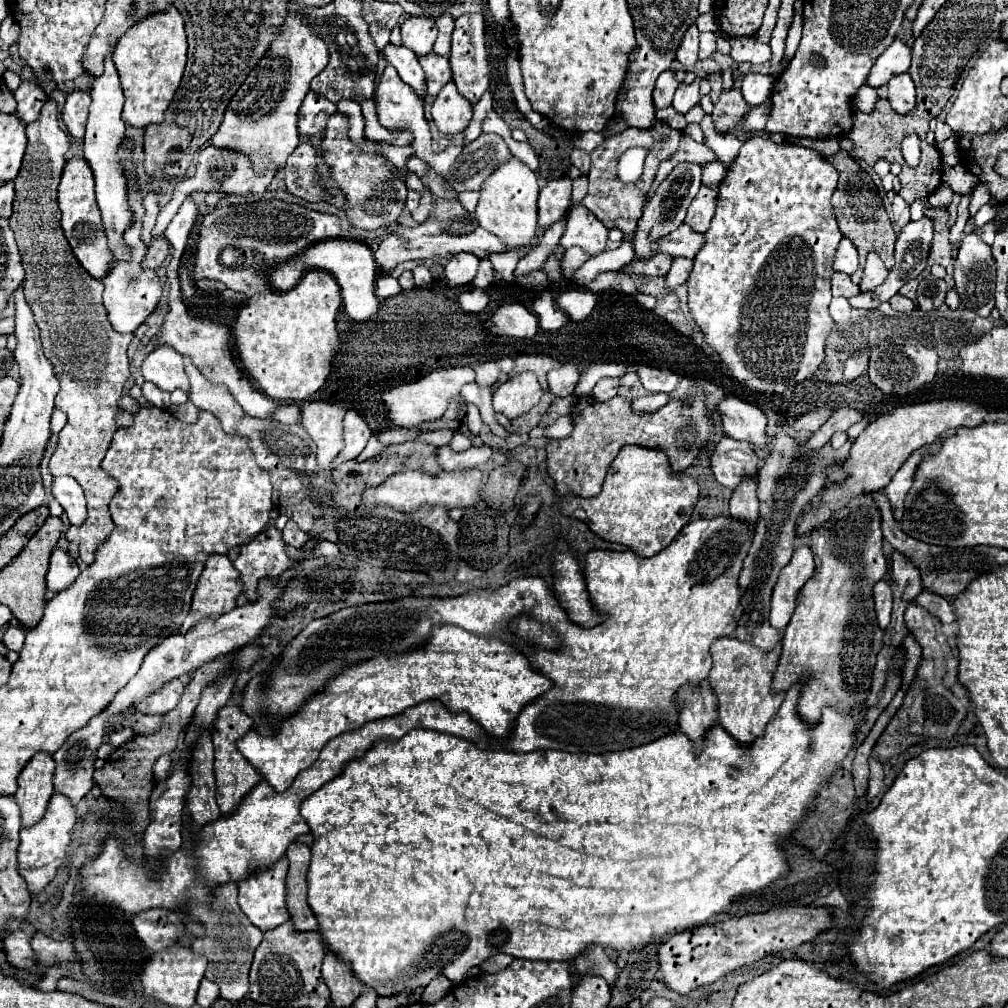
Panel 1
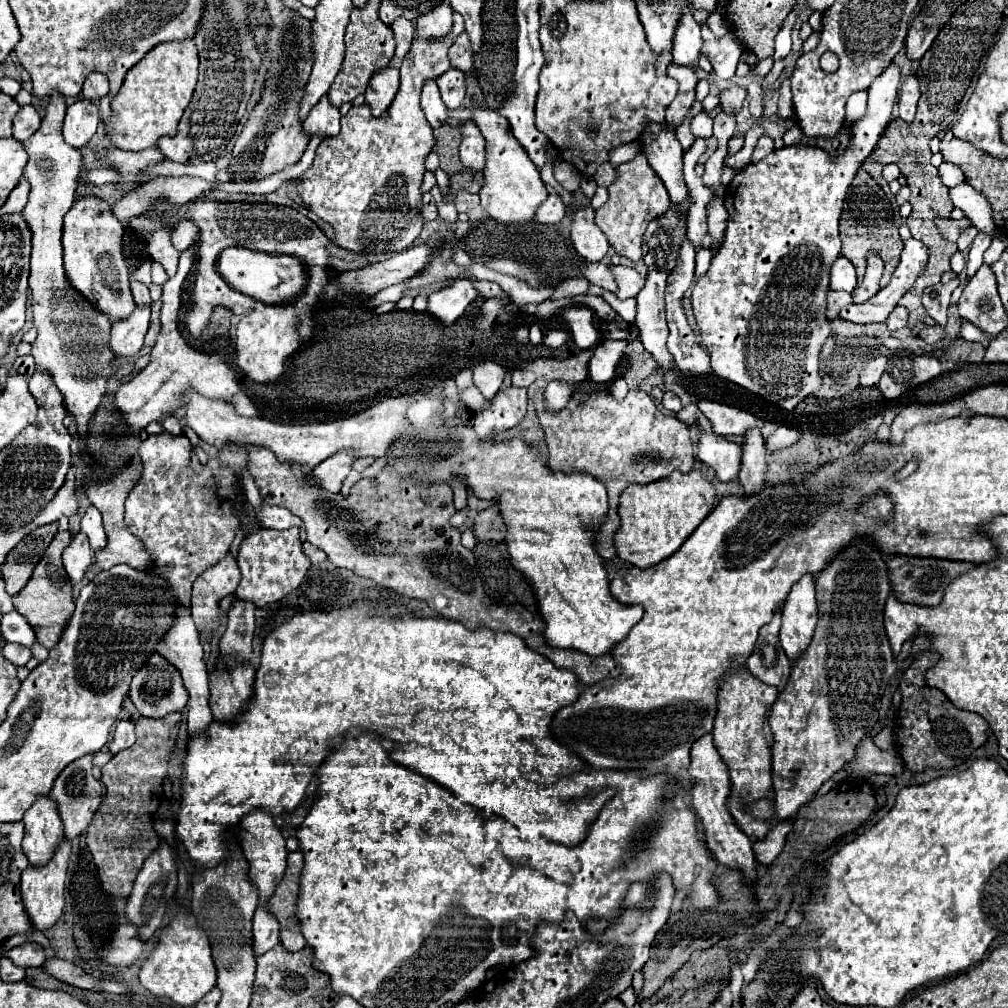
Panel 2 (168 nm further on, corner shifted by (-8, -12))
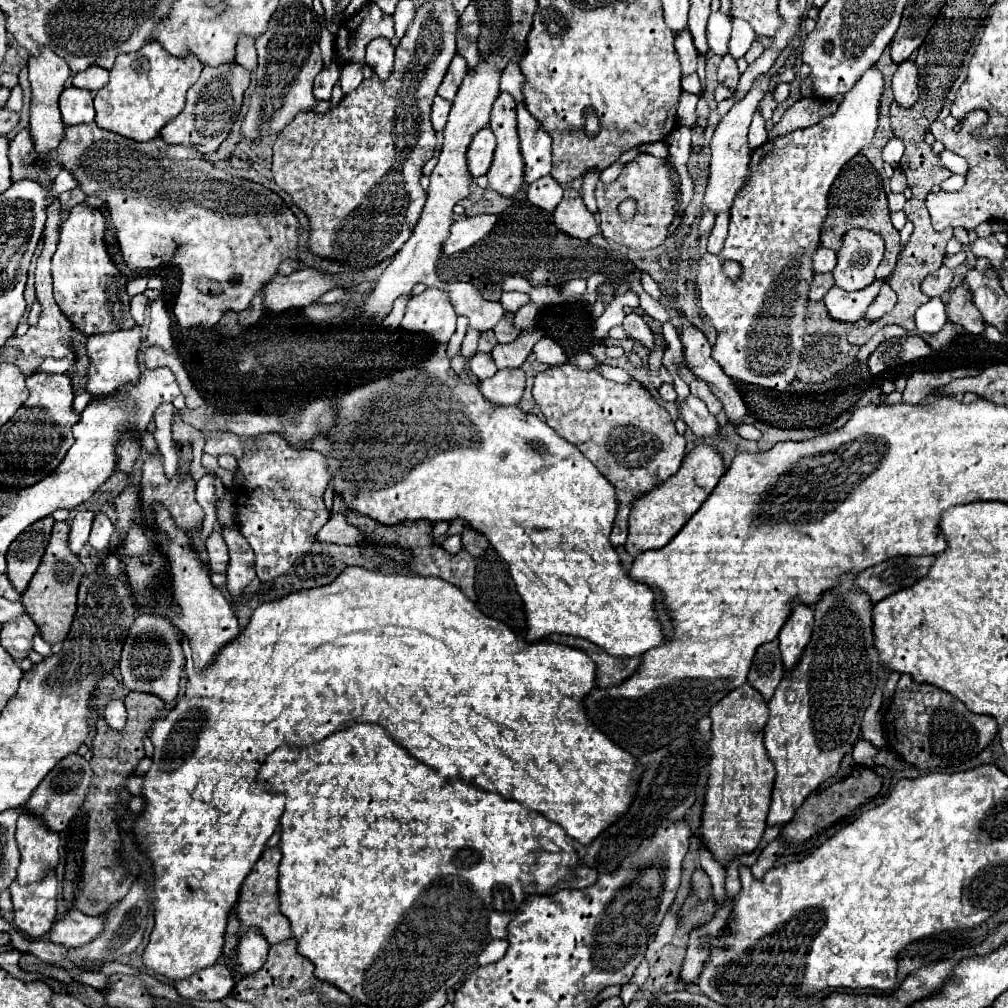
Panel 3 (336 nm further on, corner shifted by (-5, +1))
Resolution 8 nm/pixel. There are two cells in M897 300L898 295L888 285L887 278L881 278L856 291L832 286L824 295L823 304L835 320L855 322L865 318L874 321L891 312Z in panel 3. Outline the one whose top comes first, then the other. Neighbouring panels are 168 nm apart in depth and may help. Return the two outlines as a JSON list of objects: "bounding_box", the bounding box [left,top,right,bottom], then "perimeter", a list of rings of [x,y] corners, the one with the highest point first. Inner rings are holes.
[{"bounding_box":[823,278,887,322],"perimeter":[[[887,278],[877,279],[870,286],[856,291],[846,291],[835,285],[824,295],[823,304],[835,320],[855,322],[864,318],[868,307],[886,283]]]},{"bounding_box":[864,283,898,320],"perimeter":[[[888,283],[884,284],[880,290],[880,294],[876,296],[876,299],[873,300],[864,318],[866,320],[878,320],[882,318],[884,314],[888,314],[896,306],[898,300],[898,295],[892,290],[892,287]]]}]

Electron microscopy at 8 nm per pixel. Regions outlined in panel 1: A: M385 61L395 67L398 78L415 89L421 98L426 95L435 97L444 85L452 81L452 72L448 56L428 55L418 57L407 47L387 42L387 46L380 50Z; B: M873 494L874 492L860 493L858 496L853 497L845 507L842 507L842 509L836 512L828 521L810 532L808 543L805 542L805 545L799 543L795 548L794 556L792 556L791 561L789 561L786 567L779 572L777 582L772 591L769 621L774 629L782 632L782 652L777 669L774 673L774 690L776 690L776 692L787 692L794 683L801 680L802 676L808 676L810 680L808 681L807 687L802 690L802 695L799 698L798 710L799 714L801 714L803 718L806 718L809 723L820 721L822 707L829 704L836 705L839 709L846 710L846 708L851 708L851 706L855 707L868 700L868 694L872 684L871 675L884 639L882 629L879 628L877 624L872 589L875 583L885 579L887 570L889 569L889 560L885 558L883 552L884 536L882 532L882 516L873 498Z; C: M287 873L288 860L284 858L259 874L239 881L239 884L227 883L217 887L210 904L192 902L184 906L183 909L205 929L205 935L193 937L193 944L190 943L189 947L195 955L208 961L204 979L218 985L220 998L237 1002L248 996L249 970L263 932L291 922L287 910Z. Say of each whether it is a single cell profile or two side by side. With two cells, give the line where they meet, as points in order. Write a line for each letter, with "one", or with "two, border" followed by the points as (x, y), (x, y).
A: two, border (418, 57), (418, 64), (422, 69), (425, 78), (425, 88), (428, 94)
B: two, border (808, 542), (813, 555), (814, 568), (812, 575), (797, 593), (792, 615), (783, 632)
C: two, border (238, 884), (238, 906), (262, 932)

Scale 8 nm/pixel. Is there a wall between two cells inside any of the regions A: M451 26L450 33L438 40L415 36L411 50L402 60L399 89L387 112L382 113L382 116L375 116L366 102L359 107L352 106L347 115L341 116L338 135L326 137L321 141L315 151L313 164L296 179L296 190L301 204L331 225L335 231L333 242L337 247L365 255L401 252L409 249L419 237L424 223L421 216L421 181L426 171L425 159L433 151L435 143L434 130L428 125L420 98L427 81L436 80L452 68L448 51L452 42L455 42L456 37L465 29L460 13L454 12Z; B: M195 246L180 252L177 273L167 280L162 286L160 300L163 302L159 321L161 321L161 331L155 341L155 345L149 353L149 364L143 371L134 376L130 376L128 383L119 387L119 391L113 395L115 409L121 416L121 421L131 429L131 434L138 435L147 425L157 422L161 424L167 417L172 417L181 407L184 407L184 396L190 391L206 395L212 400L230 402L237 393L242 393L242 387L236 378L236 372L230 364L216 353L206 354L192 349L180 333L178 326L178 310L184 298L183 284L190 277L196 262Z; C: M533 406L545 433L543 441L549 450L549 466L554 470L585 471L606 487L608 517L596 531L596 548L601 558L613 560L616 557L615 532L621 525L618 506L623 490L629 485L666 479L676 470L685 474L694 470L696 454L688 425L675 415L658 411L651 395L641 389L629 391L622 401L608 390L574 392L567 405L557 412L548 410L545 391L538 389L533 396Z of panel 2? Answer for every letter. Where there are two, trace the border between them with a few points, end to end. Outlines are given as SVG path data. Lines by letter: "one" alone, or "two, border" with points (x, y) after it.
A: one
B: one
C: one

